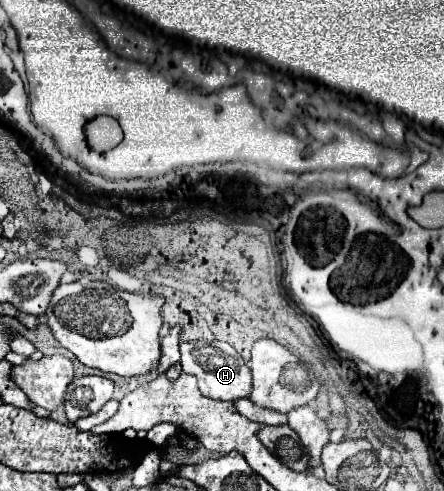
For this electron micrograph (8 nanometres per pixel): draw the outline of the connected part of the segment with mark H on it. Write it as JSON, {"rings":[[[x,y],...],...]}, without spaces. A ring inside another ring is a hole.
{"rings":[[[196,340],[196,342],[182,342],[180,344],[180,364],[184,366],[186,374],[198,376],[198,388],[204,396],[222,402],[236,402],[240,398],[248,398],[252,390],[252,374],[242,356],[226,342],[218,340]]]}

